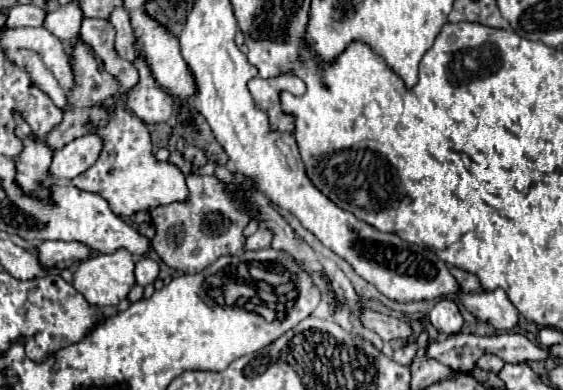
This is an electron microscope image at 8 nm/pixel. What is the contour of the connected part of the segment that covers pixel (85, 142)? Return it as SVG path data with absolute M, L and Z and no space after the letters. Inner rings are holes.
M87 134L71 140L61 150L55 152L51 174L53 178L71 180L95 164L103 150L103 140L99 134Z

